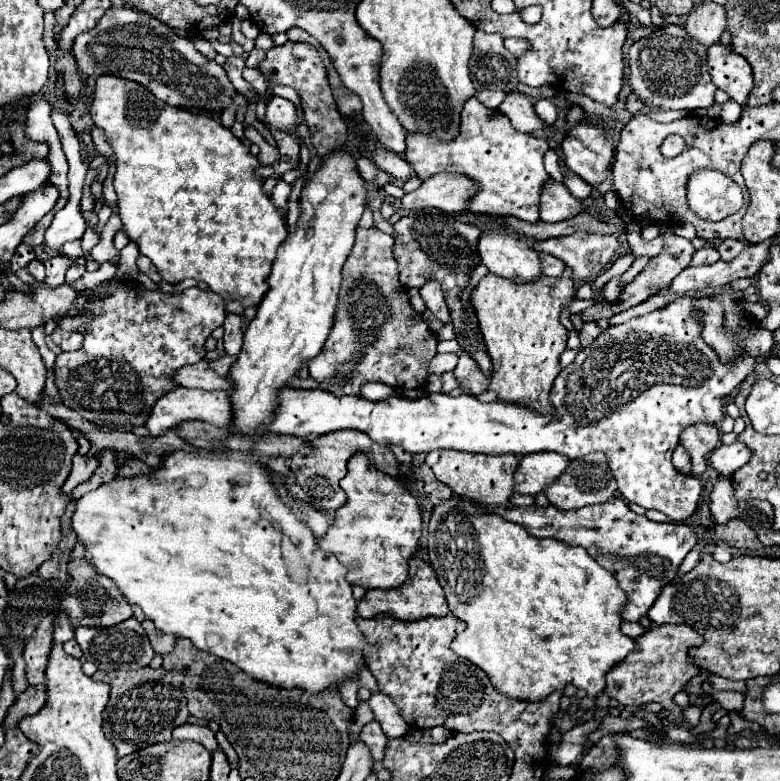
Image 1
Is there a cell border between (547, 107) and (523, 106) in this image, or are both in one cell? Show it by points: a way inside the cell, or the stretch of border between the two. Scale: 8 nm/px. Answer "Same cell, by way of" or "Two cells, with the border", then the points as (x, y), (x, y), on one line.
Two cells, with the border (535, 100), (535, 112), (541, 117), (541, 120), (544, 120), (547, 124), (550, 124), (551, 126)

